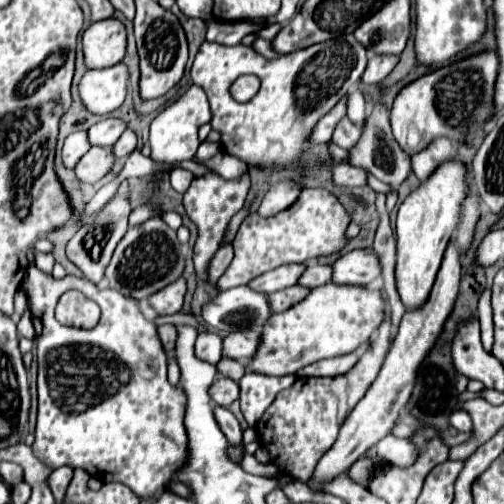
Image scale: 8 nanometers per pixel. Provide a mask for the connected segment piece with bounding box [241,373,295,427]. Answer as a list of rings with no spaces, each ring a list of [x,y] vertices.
[[[245,373],[241,379],[241,411],[250,427],[255,427],[275,395],[295,383],[295,375],[267,377],[259,373]]]

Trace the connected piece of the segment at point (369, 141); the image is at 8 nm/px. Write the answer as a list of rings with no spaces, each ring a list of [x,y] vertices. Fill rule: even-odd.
[[[375,103],[369,109],[369,115],[365,119],[365,125],[363,125],[363,131],[361,131],[361,137],[359,137],[359,143],[355,143],[355,147],[351,147],[345,163],[353,165],[353,167],[359,167],[363,171],[369,171],[379,181],[395,185],[395,187],[401,185],[411,175],[411,157],[405,151],[401,151],[399,143],[395,143],[395,137],[391,135],[387,105]]]

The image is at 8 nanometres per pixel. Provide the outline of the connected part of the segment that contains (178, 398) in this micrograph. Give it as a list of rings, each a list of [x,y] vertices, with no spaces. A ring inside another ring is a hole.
[[[31,265],[27,269],[27,275],[23,279],[23,291],[31,299],[31,313],[33,313],[33,325],[35,325],[35,341],[37,341],[37,361],[39,361],[39,383],[37,383],[37,389],[39,389],[39,415],[37,415],[33,453],[53,469],[57,469],[61,465],[71,465],[73,469],[83,467],[85,471],[89,471],[91,477],[97,477],[97,479],[101,479],[105,483],[107,481],[125,483],[139,497],[153,497],[157,491],[163,491],[167,487],[167,483],[175,477],[175,471],[179,467],[183,467],[183,463],[187,459],[187,433],[185,433],[185,425],[183,425],[187,397],[183,395],[181,389],[173,387],[167,381],[167,355],[165,355],[163,345],[159,341],[157,327],[141,315],[135,299],[127,299],[125,295],[121,295],[119,291],[113,291],[113,289],[97,289],[91,281],[71,277],[71,275],[57,281],[51,275],[45,275],[43,271],[39,271],[35,265]],[[69,289],[81,291],[85,297],[89,297],[91,301],[95,301],[101,307],[101,321],[97,323],[97,327],[93,327],[93,329],[75,329],[75,327],[65,327],[59,321],[55,321],[55,305],[57,305],[59,297]]]

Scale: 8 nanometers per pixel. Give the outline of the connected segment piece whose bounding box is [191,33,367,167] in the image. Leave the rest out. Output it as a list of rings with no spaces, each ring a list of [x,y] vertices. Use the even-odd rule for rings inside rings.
[[[343,33],[339,39],[331,39],[327,43],[315,43],[307,49],[299,49],[299,51],[281,55],[277,59],[265,59],[245,45],[227,47],[227,45],[205,41],[191,67],[191,79],[209,97],[211,113],[213,113],[211,127],[221,131],[223,151],[239,157],[247,165],[273,163],[279,167],[279,165],[295,165],[299,161],[303,145],[307,143],[307,137],[315,127],[315,123],[347,95],[349,87],[361,79],[365,67],[367,67],[367,49],[353,37],[353,33]],[[247,73],[253,73],[261,79],[261,91],[251,101],[237,103],[231,97],[229,87],[237,77]]]

